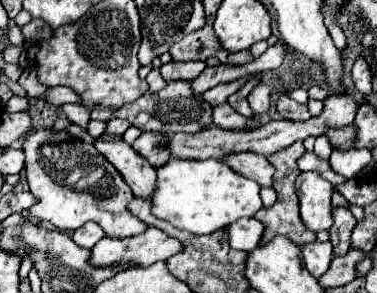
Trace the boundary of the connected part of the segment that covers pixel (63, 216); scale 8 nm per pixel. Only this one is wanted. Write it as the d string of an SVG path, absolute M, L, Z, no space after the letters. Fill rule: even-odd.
M50 129L30 133L22 145L26 153L26 181L38 201L30 207L32 217L50 221L58 229L78 229L88 221L96 221L108 237L134 237L148 229L144 221L128 211L128 203L134 197L132 189L92 143L84 143L76 137L42 143L40 137L50 137Z

